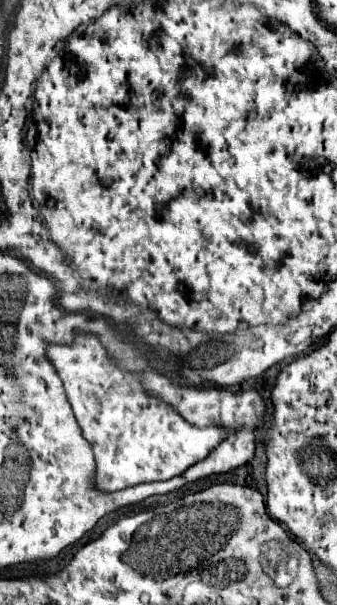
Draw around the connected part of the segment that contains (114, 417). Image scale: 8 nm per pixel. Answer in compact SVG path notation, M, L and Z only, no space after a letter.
M74 331L74 341L70 345L50 343L46 345L46 357L54 365L58 377L64 383L68 403L72 405L76 421L82 429L82 437L90 443L94 451L94 459L96 459L94 485L100 491L118 491L118 489L134 487L148 481L166 481L174 475L180 475L196 461L202 461L218 443L224 441L224 437L230 437L232 433L232 429L226 429L226 427L198 429L190 425L182 415L178 415L168 403L164 403L162 399L150 397L148 391L144 389L142 375L120 367L108 355L100 337L94 333Z

